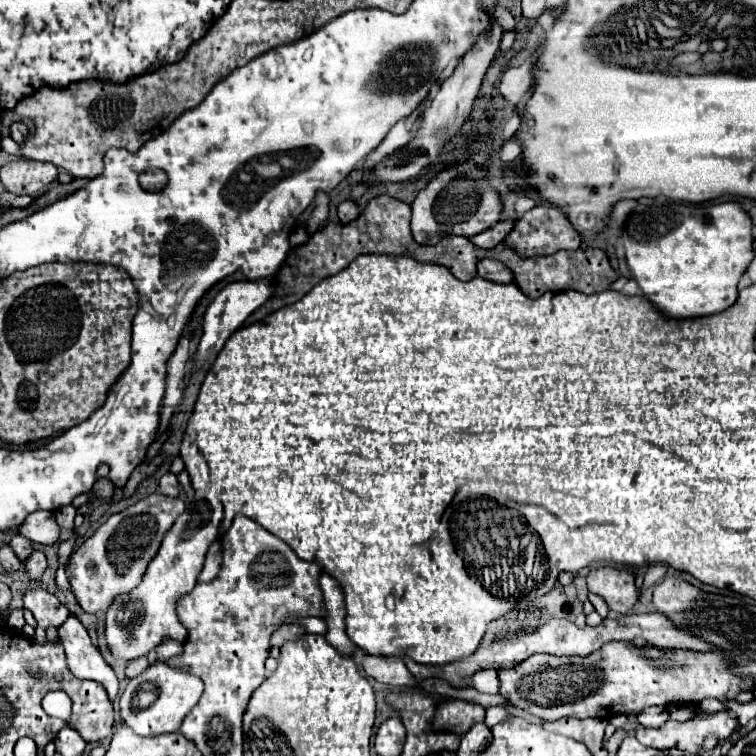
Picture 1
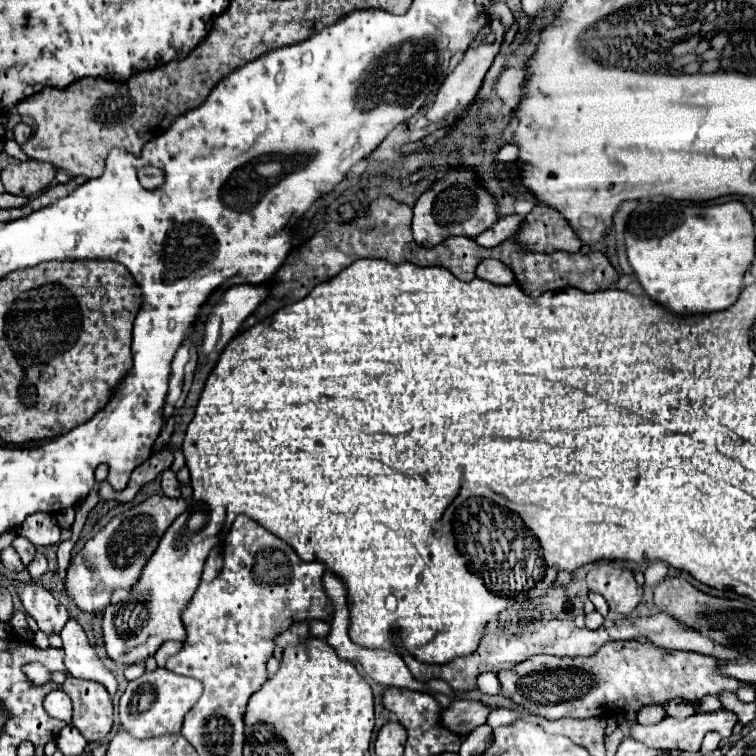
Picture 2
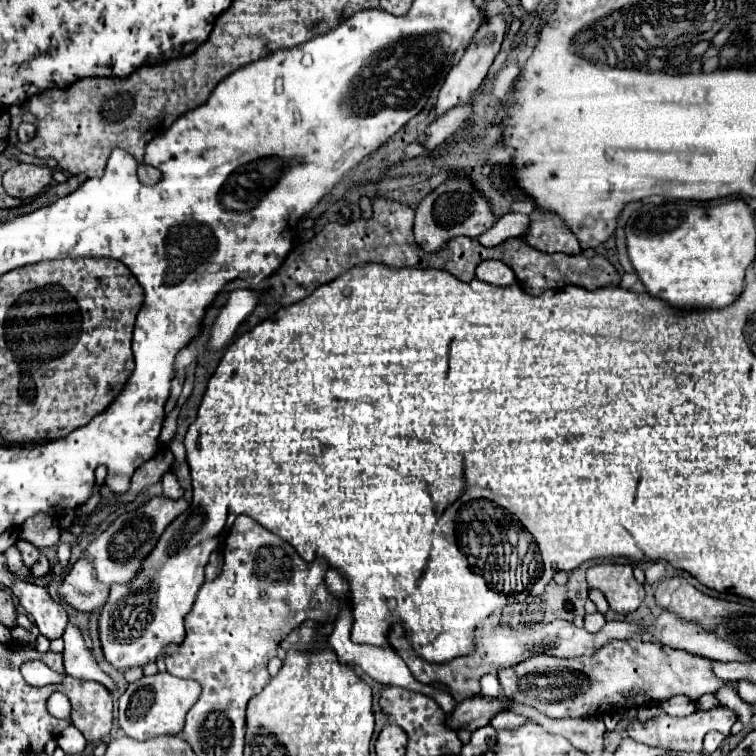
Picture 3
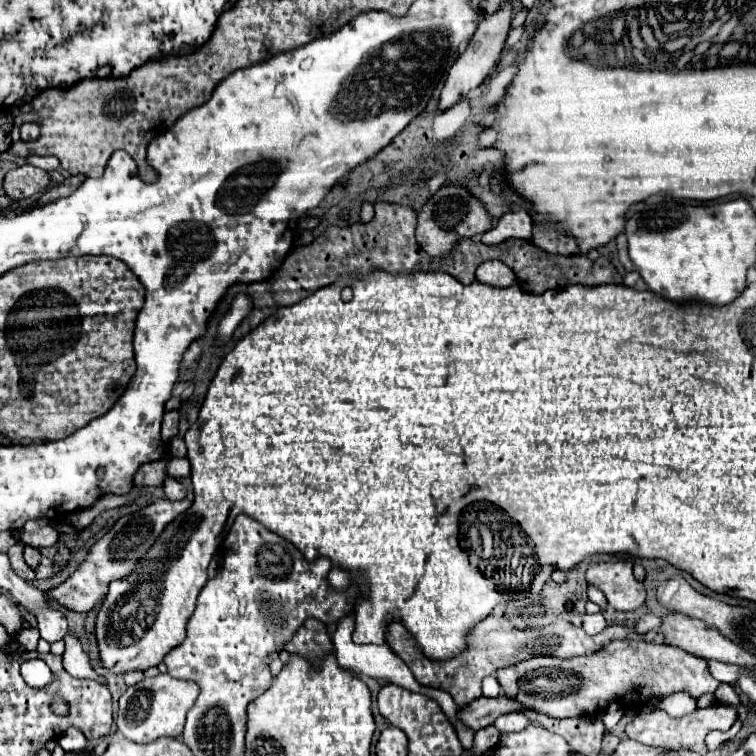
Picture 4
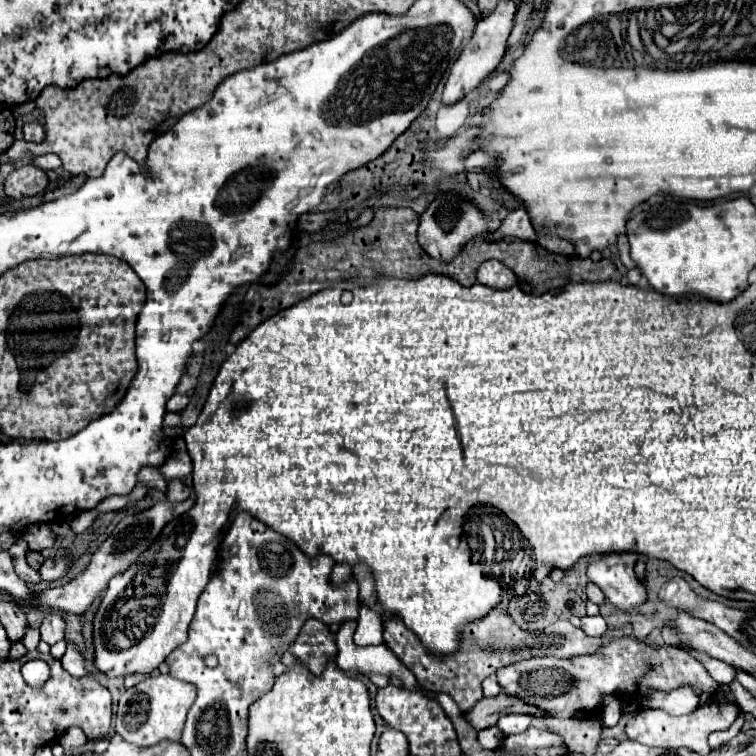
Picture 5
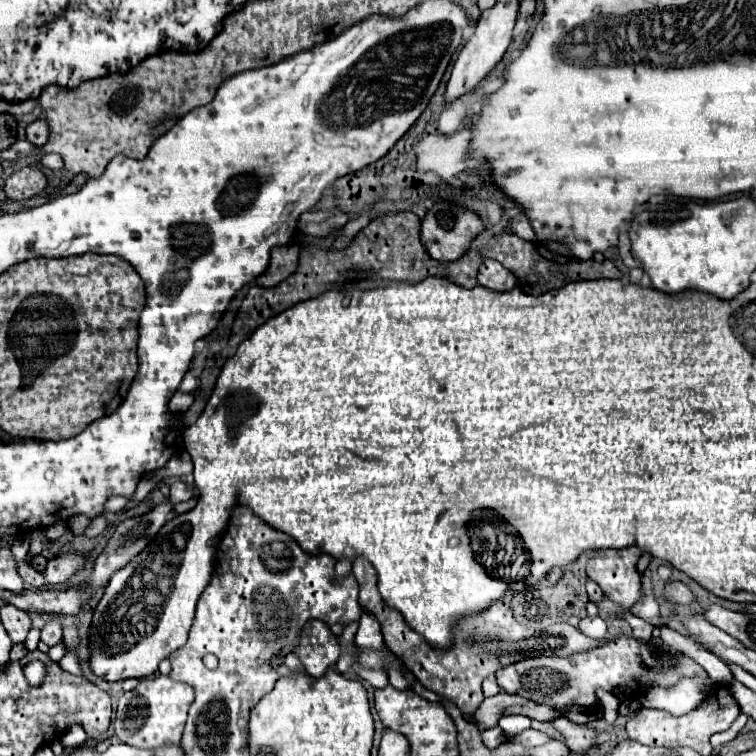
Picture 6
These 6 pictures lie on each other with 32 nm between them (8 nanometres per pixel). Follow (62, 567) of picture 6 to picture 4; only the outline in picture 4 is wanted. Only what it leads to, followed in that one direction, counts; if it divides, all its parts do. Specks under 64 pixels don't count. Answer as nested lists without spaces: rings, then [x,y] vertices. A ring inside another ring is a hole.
[[[42,556],[40,564],[38,564],[38,568],[34,568],[34,572],[36,572],[36,578],[52,578],[52,576],[56,576],[58,568],[48,558]]]

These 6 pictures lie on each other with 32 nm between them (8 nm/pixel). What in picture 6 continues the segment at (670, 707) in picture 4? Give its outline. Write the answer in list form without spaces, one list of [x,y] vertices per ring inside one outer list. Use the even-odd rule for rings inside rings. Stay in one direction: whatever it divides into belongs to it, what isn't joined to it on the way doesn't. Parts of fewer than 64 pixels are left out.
[[[680,680],[676,688],[654,688],[652,692],[644,692],[642,706],[644,708],[660,708],[674,716],[692,712],[704,700],[704,688],[694,680]]]

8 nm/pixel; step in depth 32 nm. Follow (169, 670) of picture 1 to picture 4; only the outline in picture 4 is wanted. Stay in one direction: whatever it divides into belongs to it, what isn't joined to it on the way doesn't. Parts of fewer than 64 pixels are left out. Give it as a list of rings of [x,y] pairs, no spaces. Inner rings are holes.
[[[158,674],[154,678],[144,678],[142,682],[128,686],[128,690],[118,700],[118,730],[134,742],[152,742],[160,736],[180,736],[184,728],[186,712],[192,708],[200,692],[200,686],[192,680],[178,680],[170,674]]]

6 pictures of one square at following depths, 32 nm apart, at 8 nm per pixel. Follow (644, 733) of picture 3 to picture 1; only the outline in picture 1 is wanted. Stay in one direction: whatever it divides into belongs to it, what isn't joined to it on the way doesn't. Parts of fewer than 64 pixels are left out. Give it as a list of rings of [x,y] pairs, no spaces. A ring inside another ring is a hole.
[[[730,712],[698,714],[686,722],[666,720],[660,728],[636,726],[634,736],[638,742],[650,748],[678,748],[686,752],[702,752],[702,744],[708,734],[714,734],[720,742],[726,740],[736,728],[736,718]]]

